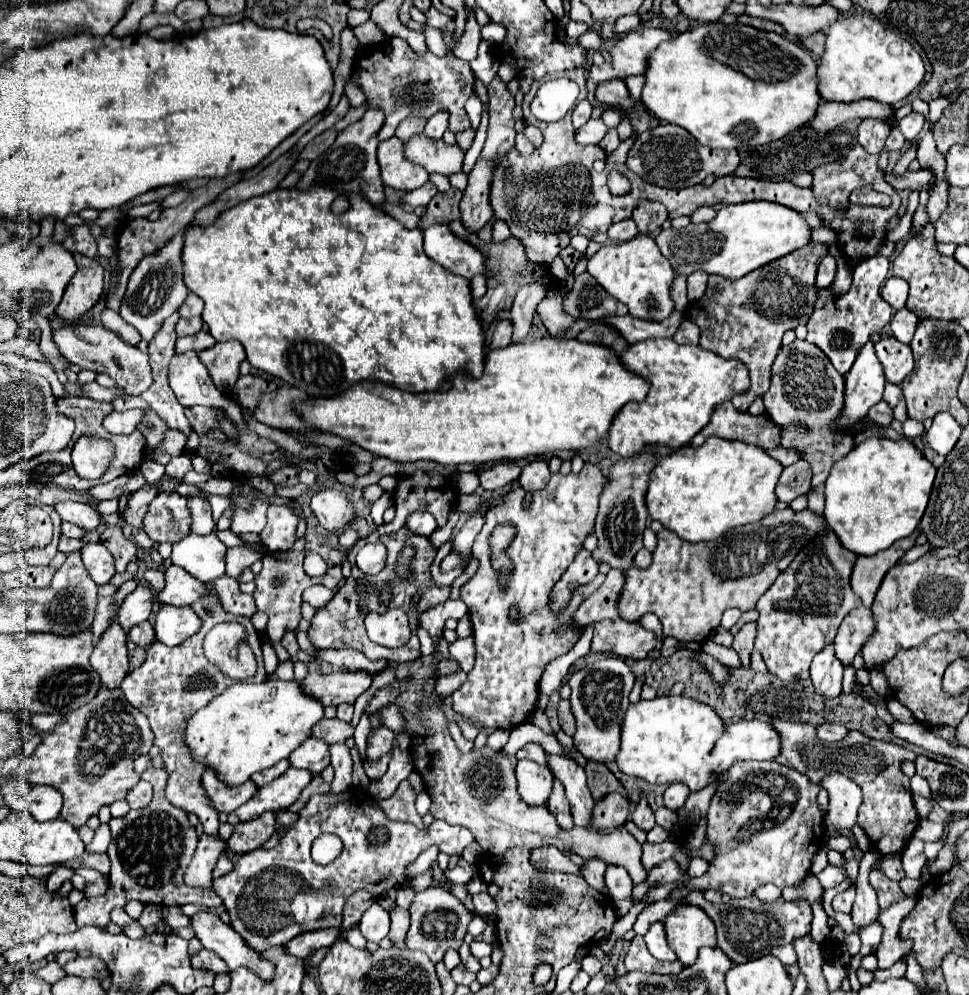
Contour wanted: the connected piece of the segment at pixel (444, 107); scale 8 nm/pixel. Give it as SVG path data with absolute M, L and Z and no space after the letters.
M391 37L389 41L375 45L359 55L349 81L359 85L365 93L369 107L379 107L385 113L385 123L379 131L379 141L393 137L397 125L405 117L429 119L437 111L447 111L453 117L453 133L471 127L465 111L465 103L473 93L473 77L467 61L435 57L433 53L417 55L405 39Z

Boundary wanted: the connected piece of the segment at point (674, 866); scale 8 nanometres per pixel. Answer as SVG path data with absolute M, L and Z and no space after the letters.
M669 859L650 869L645 883L664 885L678 880L684 874L678 863Z

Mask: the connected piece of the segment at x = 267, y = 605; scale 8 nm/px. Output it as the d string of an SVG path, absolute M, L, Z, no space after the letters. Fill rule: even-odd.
M267 551L263 555L263 569L261 573L255 577L257 589L255 589L255 603L259 611L265 611L269 617L267 623L267 639L273 643L279 643L283 639L283 635L287 631L295 631L299 621L301 621L301 595L307 587L315 585L315 583L323 583L331 589L335 589L339 585L339 581L343 579L341 575L341 567L339 565L331 565L327 569L327 573L323 577L309 577L303 571L303 553L301 551Z

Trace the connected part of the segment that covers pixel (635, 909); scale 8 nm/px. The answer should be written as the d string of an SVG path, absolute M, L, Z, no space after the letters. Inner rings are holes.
M639 903L636 906L633 906L629 912L623 916L619 917L613 926L612 933L617 937L621 937L626 932L632 929L637 916L645 909L645 905L643 903Z

